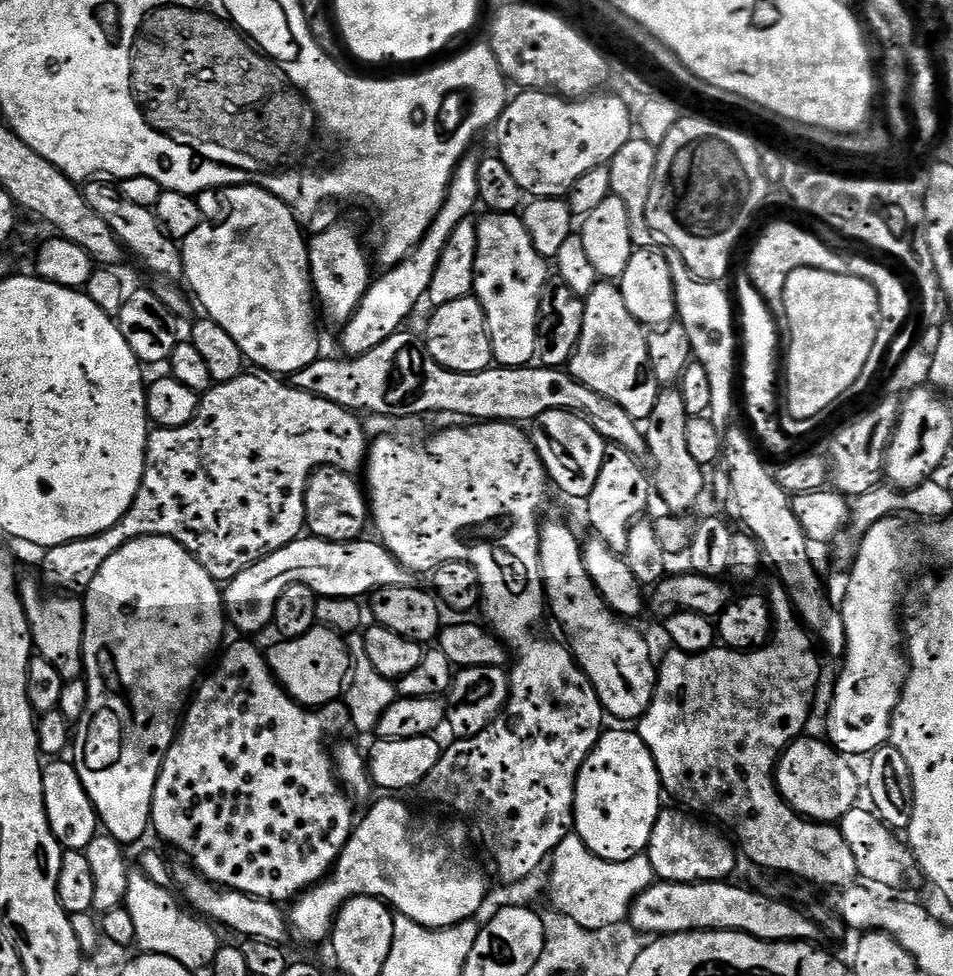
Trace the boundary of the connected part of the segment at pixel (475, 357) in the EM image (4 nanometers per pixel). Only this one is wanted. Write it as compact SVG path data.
M475 295L446 302L432 308L430 314L432 317L428 320L428 333L422 336L422 343L434 362L438 362L446 370L462 374L481 372L493 367L492 343L486 326L486 314Z

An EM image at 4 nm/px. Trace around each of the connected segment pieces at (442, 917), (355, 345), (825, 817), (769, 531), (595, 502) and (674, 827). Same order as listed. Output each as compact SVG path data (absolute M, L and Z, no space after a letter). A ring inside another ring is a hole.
M384 798L388 800L380 800L364 817L359 817L358 823L352 829L352 836L346 842L346 846L342 850L342 854L337 858L336 864L332 867L332 871L329 875L325 876L319 884L308 889L306 892L300 893L296 897L294 903L290 908L290 928L300 940L305 940L308 944L320 944L329 939L332 931L333 923L336 919L337 912L345 904L346 901L351 900L354 896L374 896L384 901L389 908L395 910L399 915L410 918L414 922L418 922L422 926L427 928L449 928L455 924L461 924L467 920L473 919L477 914L476 911L484 904L484 899L488 896L488 880L484 877L484 872L471 860L470 857L464 853L464 832L460 828L439 828L436 824L423 824L420 820L415 820L412 817L412 812L403 804L403 799L400 798Z
M469 154L456 165L456 172L452 176L452 182L448 187L446 202L442 202L442 210L438 210L438 216L426 230L426 234L420 239L420 243L412 249L401 264L396 264L387 269L383 274L377 275L368 286L368 292L360 299L360 305L356 313L343 325L340 336L340 344L344 347L343 355L351 358L365 356L374 350L374 346L382 346L386 338L401 331L404 324L412 316L412 311L427 297L430 278L434 278L434 270L438 270L438 262L442 258L442 250L446 250L446 242L450 242L450 234L458 227L458 222L469 219L472 211L480 204L478 194L478 168L480 160L475 155Z
M793 740L784 749L783 756L776 761L776 788L781 798L801 816L817 822L839 822L850 809L857 807L856 800L862 796L862 784L852 780L848 768L840 768L846 763L845 757L831 744L820 740ZM828 780L840 780L837 788L828 788Z
M732 426L722 436L722 464L730 482L730 501L736 507L741 522L745 524L741 525L760 543L765 561L776 567L776 572L780 575L777 576L779 583L788 589L796 614L805 628L815 637L821 649L824 647L830 655L837 658L843 657L848 641L846 626L840 617L839 607L835 603L831 604L827 594L820 589L820 576L808 557L809 540L792 509L793 497L778 486L773 469L764 465L763 458L756 453L757 445L753 437L745 432Z
M609 447L604 454L602 470L598 470L598 482L586 498L588 504L588 524L593 528L595 539L619 553L626 550L626 541L630 539L630 530L637 520L645 515L648 499L653 499L654 492L650 487L650 476L639 459L631 456L626 450Z
M678 808L661 809L648 843L647 858L657 879L665 883L692 884L729 879L736 868L735 845Z

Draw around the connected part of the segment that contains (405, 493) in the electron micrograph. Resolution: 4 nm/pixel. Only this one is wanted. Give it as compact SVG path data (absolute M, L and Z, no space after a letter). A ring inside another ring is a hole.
M494 420L491 422L472 422L468 428L448 428L445 432L440 432L437 436L429 438L425 444L403 444L400 440L395 440L392 434L380 434L375 437L372 449L368 452L368 484L366 480L366 499L370 505L370 520L376 524L375 535L379 543L383 544L386 550L394 557L402 567L408 569L409 573L424 572L430 574L440 564L446 562L466 562L474 566L474 574L478 574L480 583L479 607L484 608L483 619L487 627L495 632L504 642L505 648L514 657L514 663L510 668L508 677L508 703L504 705L504 711L500 713L498 719L490 722L482 734L478 734L469 740L451 741L452 745L445 747L440 754L438 766L430 770L430 774L425 778L422 785L422 792L425 792L436 804L445 804L448 808L453 808L460 816L465 816L468 820L476 823L476 828L480 831L480 836L484 839L484 844L488 847L488 852L492 855L492 860L496 863L496 868L500 871L500 876L508 884L516 884L519 880L524 880L527 876L532 876L540 868L540 863L547 861L555 852L558 845L573 831L574 821L572 818L572 807L576 797L576 775L580 772L580 767L584 765L584 759L591 754L594 746L605 731L606 713L600 704L598 694L594 686L586 678L586 674L576 663L576 657L572 654L571 647L555 644L548 636L539 636L536 627L540 624L544 612L546 616L546 597L544 595L544 580L540 576L540 525L541 521L536 520L536 515L540 512L540 507L544 504L544 499L548 496L550 481L548 471L544 468L540 456L536 453L536 448L532 445L532 437L527 431L524 432L519 423Z

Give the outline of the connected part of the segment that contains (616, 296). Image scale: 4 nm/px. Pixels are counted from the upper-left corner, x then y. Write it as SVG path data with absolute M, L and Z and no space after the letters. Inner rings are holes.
M597 282L594 290L584 297L584 317L582 318L582 334L578 338L576 353L570 361L572 376L580 383L590 386L598 394L610 398L610 402L618 402L626 414L630 414L637 422L647 421L650 410L654 410L654 402L662 391L657 384L650 366L650 350L648 349L648 332L645 325L636 321L634 314L626 310L626 301L622 299L619 287L612 282Z

